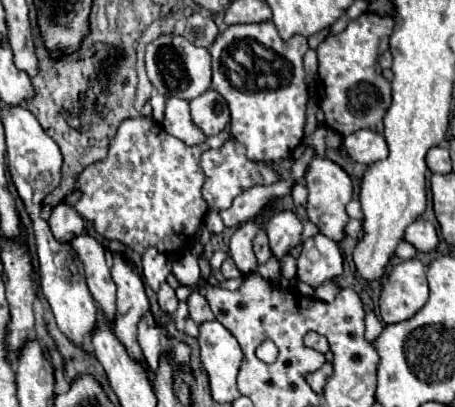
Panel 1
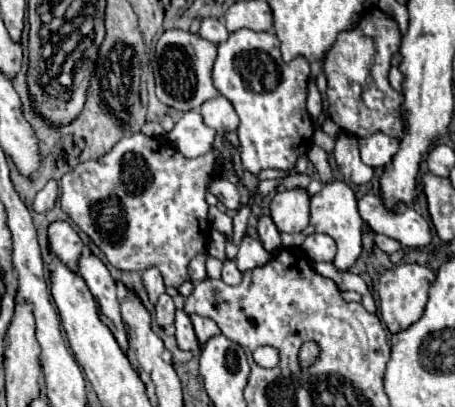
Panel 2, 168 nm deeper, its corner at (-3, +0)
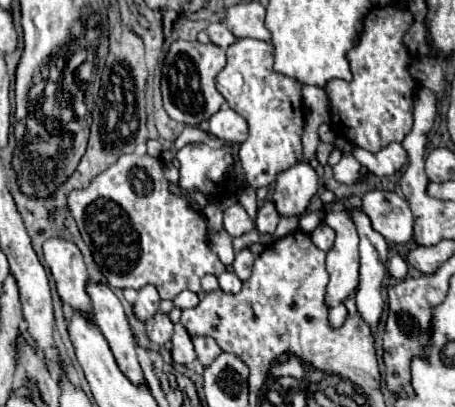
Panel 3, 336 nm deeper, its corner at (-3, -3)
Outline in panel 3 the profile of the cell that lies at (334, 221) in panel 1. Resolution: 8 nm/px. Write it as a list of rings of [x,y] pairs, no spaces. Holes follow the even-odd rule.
[[[331,203],[325,205],[327,217],[323,219],[327,225],[331,225],[337,233],[333,249],[327,253],[327,271],[329,271],[329,285],[327,285],[327,295],[325,295],[325,307],[333,309],[339,303],[343,303],[357,287],[359,279],[359,235],[355,229],[355,223],[351,217],[347,217],[347,209],[343,203]]]

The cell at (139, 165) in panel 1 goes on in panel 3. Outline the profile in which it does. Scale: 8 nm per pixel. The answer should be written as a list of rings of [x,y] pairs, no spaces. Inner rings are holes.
[[[135,153],[119,157],[115,165],[103,171],[95,181],[81,191],[69,195],[69,209],[75,217],[81,237],[93,253],[93,259],[113,289],[141,289],[145,285],[157,285],[161,299],[175,299],[181,291],[189,289],[201,293],[201,277],[211,273],[219,277],[225,265],[211,251],[207,241],[207,223],[203,215],[177,195],[167,191],[169,181],[163,175],[163,163],[155,157],[137,157]]]

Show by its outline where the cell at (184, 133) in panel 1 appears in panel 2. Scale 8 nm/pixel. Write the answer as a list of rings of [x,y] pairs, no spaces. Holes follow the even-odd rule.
[[[189,110],[175,122],[175,128],[167,134],[167,140],[187,158],[197,158],[213,148],[215,130],[205,126],[199,112]]]

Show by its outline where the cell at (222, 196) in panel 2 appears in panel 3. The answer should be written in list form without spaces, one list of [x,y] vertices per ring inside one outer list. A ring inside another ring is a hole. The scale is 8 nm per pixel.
[[[239,203],[235,207],[227,207],[225,209],[223,223],[225,223],[225,231],[231,237],[241,237],[243,233],[249,233],[251,229],[255,229],[251,217],[245,213],[245,209]]]

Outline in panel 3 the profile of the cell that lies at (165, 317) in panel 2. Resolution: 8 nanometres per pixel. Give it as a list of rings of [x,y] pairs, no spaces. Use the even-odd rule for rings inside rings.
[[[157,313],[155,317],[151,317],[151,321],[145,323],[147,327],[147,335],[153,343],[157,345],[165,345],[169,339],[171,339],[171,333],[173,333],[173,323],[169,321],[167,315],[161,315]]]

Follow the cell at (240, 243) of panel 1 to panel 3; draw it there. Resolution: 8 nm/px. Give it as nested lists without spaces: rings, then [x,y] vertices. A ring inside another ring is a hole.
[[[245,247],[241,253],[235,255],[235,261],[233,261],[233,273],[235,273],[241,281],[247,281],[247,279],[249,279],[255,257],[257,257],[257,255],[253,255],[247,247]]]

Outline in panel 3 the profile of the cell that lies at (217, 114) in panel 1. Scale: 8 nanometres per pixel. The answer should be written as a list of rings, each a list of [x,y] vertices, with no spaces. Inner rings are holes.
[[[227,103],[209,119],[209,133],[227,143],[243,143],[249,135],[247,121],[235,113]]]

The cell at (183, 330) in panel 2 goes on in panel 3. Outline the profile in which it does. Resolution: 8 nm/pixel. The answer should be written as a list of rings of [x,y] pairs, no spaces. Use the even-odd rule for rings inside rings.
[[[175,323],[175,333],[173,333],[173,337],[171,337],[171,343],[173,343],[173,349],[171,349],[173,361],[179,363],[179,365],[185,365],[185,367],[189,367],[189,369],[193,369],[193,361],[197,359],[197,355],[195,355],[191,337],[189,337],[189,333],[183,329],[181,323]]]

